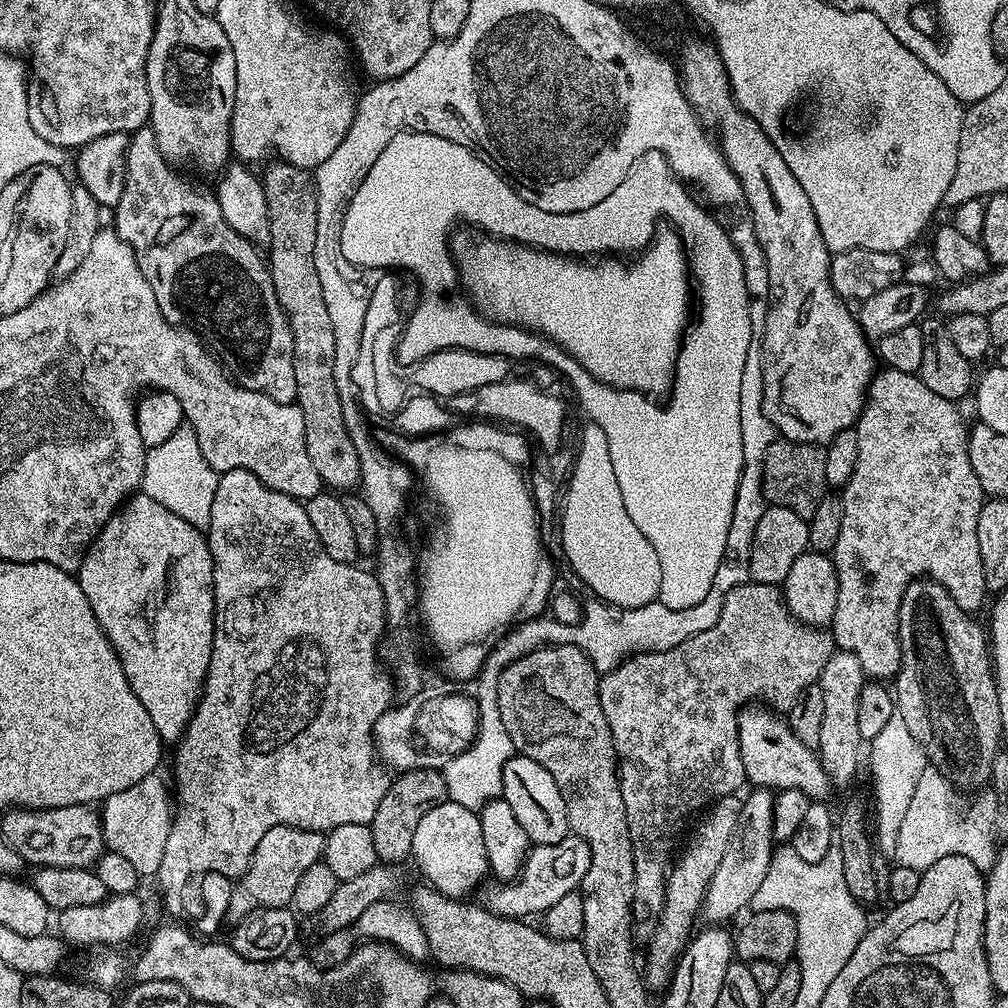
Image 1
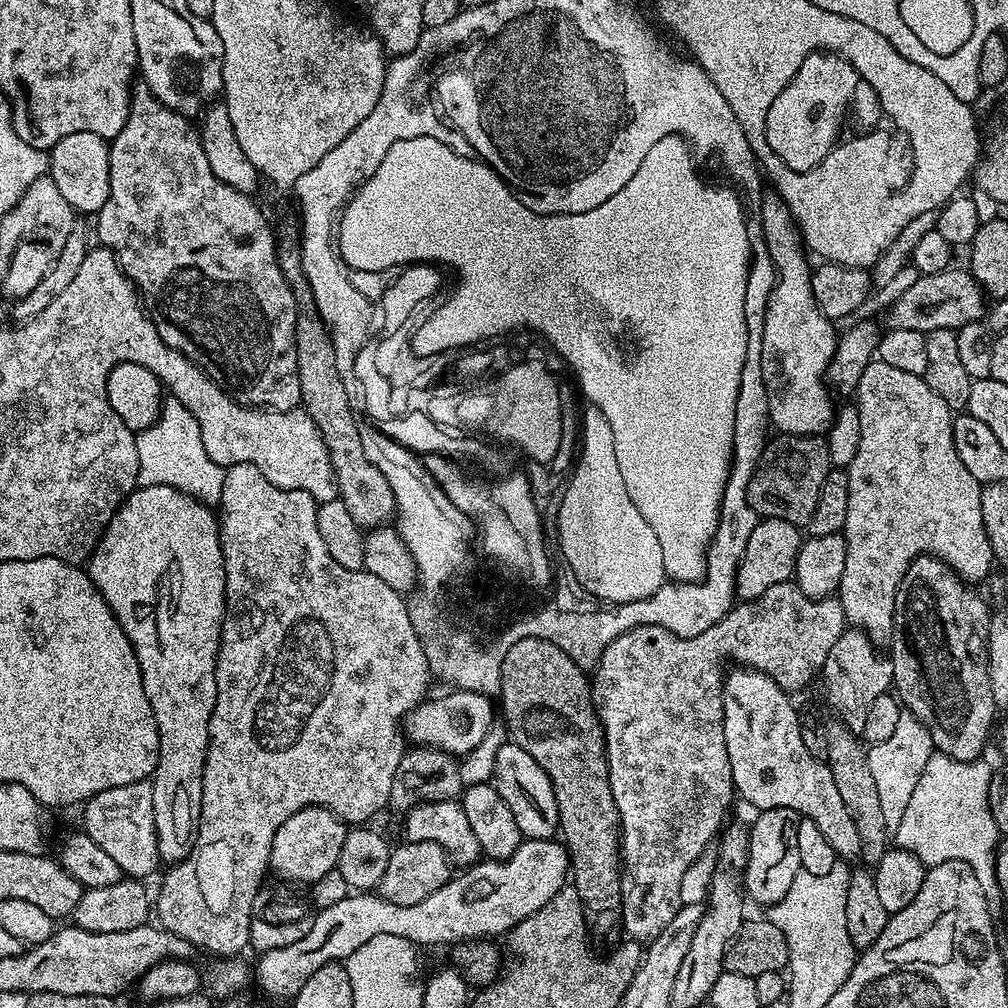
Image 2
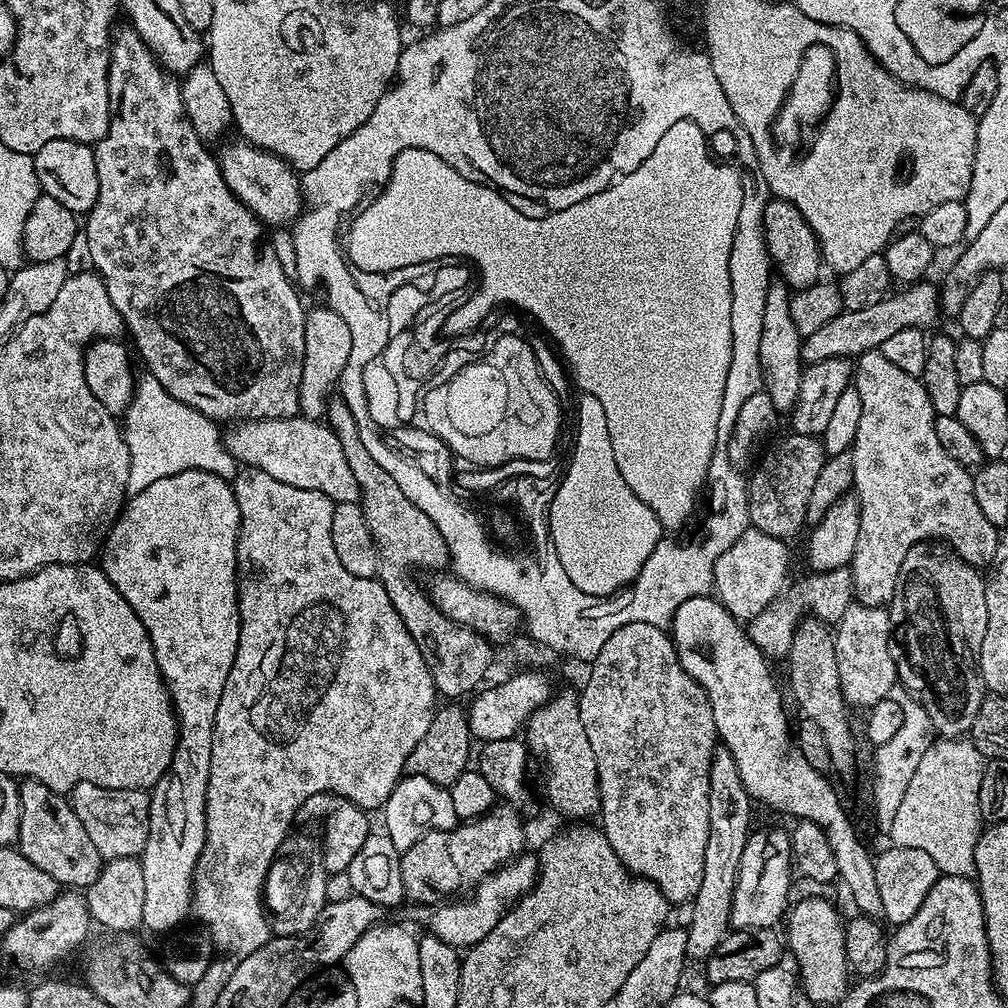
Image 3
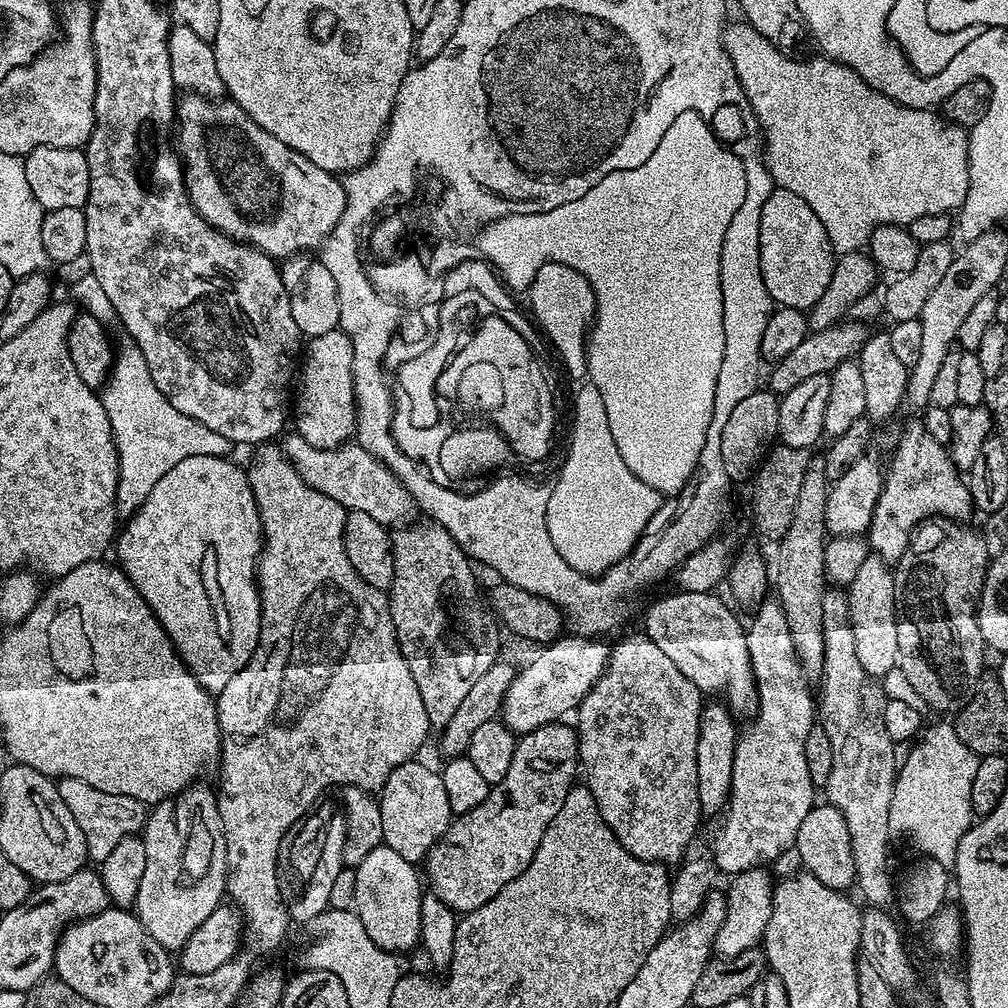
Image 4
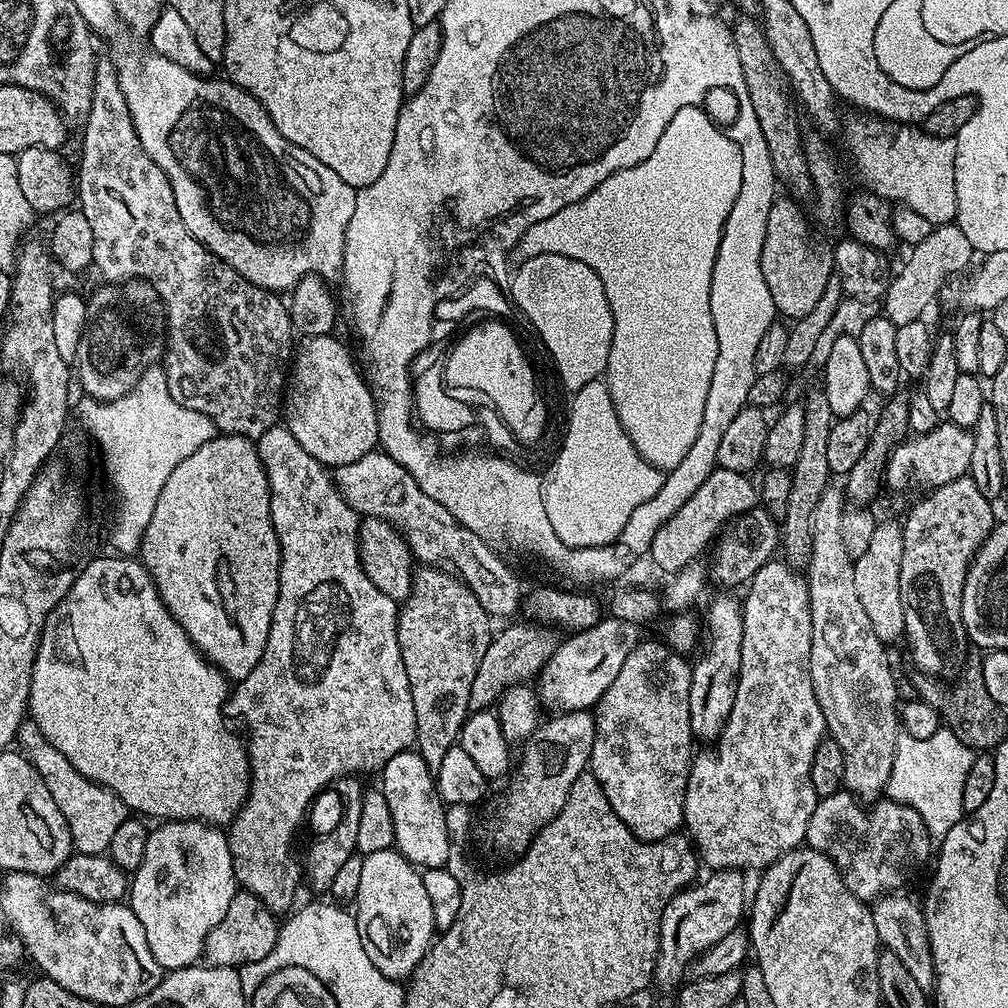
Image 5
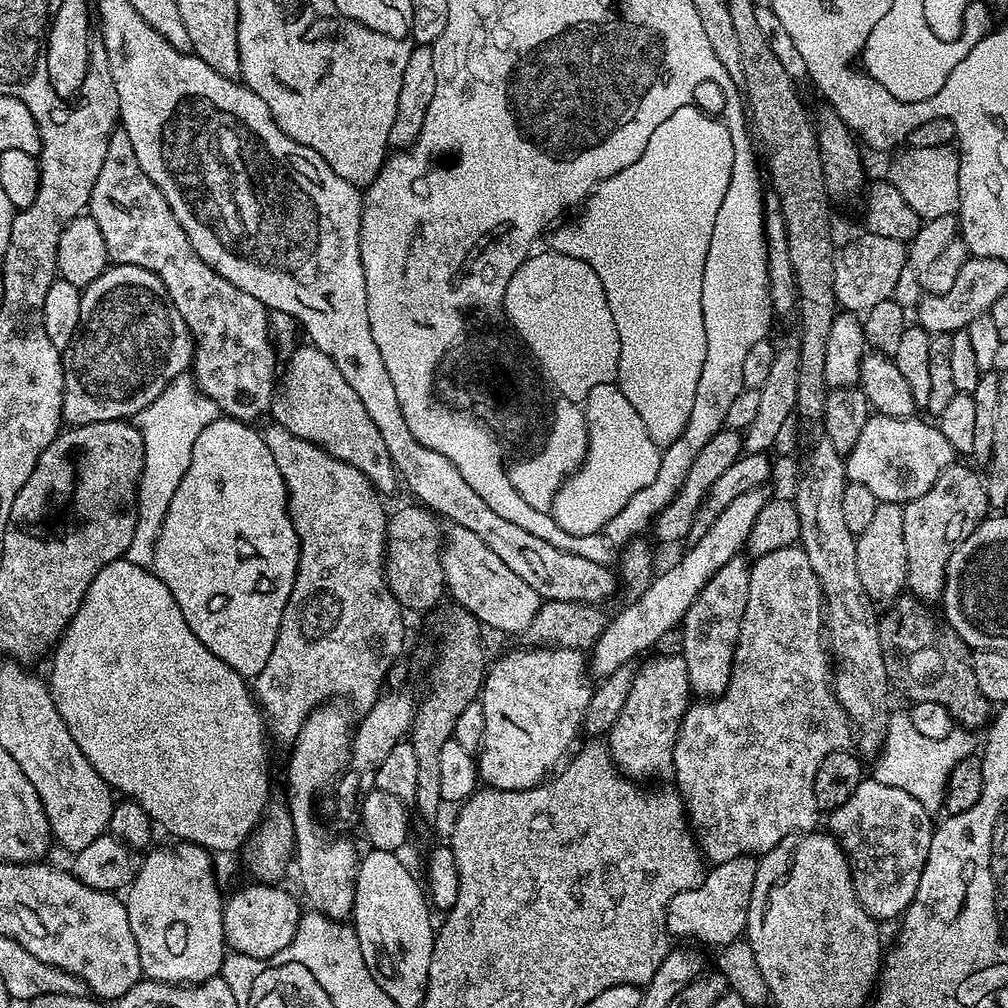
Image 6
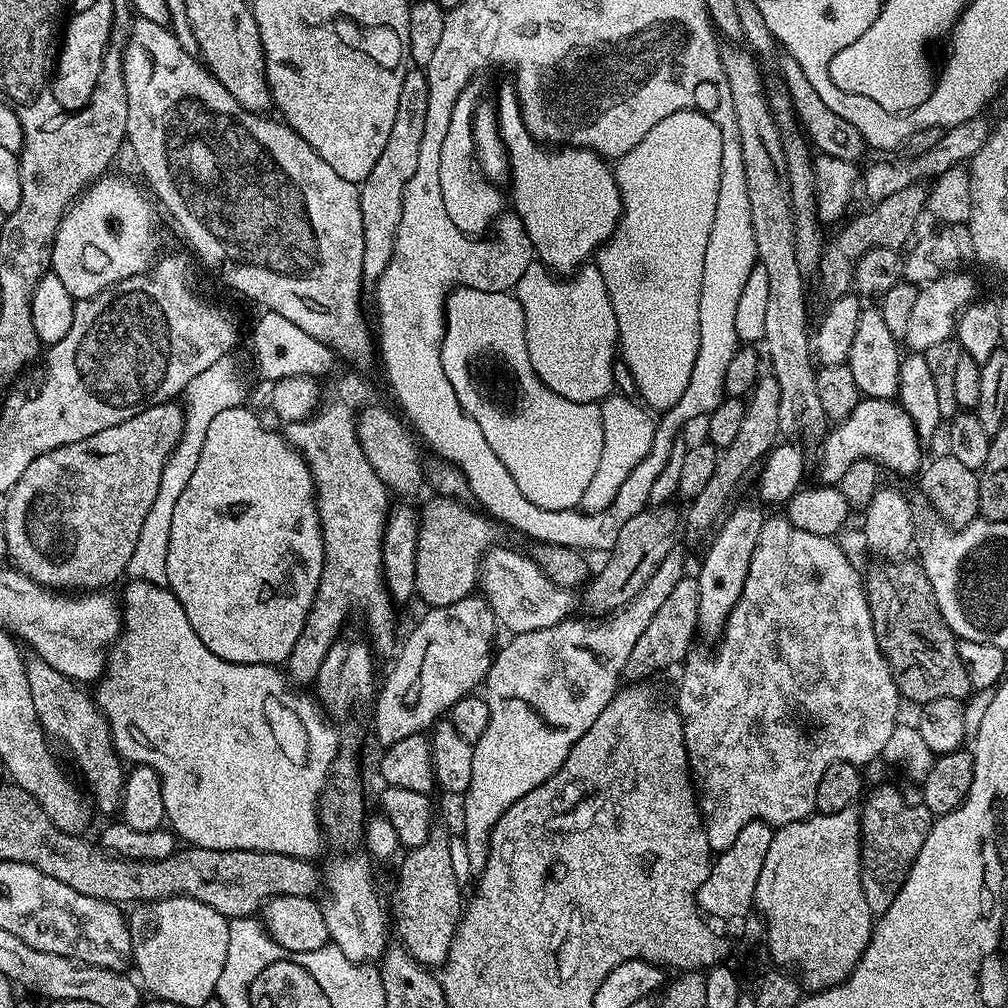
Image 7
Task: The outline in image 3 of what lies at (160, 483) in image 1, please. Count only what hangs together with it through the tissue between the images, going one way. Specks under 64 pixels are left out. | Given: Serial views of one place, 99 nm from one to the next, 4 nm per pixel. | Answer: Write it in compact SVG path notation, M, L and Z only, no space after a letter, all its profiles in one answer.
M144 374L136 381L136 392L122 416L124 446L130 458L128 496L137 496L150 482L170 478L182 470L204 470L229 482L236 479L238 462L224 444L217 421L178 402L153 376Z

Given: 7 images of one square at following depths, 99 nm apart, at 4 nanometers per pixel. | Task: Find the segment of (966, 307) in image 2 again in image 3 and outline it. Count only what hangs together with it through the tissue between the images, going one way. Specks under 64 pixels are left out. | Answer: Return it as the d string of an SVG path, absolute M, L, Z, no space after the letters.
M917 282L905 287L904 292L893 291L874 306L866 310L843 310L826 325L819 327L814 334L803 337L800 346L800 358L805 365L822 362L835 356L855 358L863 352L875 352L898 330L907 328L931 329L930 326L942 316L940 293L934 283Z

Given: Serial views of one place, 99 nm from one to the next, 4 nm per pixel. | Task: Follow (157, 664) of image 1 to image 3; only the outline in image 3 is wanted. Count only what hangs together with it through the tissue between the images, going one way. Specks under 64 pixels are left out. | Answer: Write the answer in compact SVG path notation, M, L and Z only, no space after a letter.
M182 470L170 478L150 482L137 496L128 496L120 517L112 524L98 556L99 567L114 582L118 594L138 614L154 648L160 676L176 714L176 749L170 766L150 790L148 837L138 859L146 881L146 903L142 906L143 927L168 932L189 915L192 879L206 838L206 786L210 778L210 754L214 718L222 698L222 686L234 666L240 633L240 611L236 597L236 543L240 533L238 502L231 483L204 470Z

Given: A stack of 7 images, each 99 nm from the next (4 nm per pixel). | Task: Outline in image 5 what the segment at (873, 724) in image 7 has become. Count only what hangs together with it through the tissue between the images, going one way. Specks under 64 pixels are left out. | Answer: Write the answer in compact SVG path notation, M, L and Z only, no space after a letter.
M773 558L763 564L754 574L754 578L746 585L748 593L742 596L744 621L742 622L742 670L738 678L738 690L734 694L734 710L730 710L730 718L720 736L714 742L713 752L697 751L692 757L692 769L688 774L686 790L684 791L684 823L687 835L690 837L701 861L709 864L709 869L723 870L763 870L774 864L793 848L799 848L805 843L806 826L810 826L810 814L814 814L814 806L818 799L814 786L810 782L810 762L814 762L814 750L826 738L822 706L818 706L818 698L814 694L814 686L810 682L810 638L812 623L810 622L810 602L808 601L808 581L797 569L784 562L783 559Z

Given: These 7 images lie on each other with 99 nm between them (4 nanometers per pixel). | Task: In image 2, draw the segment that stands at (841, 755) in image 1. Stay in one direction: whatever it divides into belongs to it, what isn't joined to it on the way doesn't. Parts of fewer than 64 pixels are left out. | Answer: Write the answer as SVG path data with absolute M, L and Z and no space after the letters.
M846 630L830 654L822 669L824 692L828 695L828 704L833 708L835 719L839 720L855 734L863 733L870 705L879 696L885 695L893 687L892 661L879 652L873 640L862 631Z

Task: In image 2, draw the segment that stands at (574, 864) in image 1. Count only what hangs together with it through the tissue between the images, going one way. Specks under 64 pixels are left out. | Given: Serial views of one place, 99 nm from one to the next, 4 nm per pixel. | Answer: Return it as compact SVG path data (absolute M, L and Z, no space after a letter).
M521 839L518 850L510 854L510 858L505 860L481 859L479 862L471 865L459 876L453 875L439 890L434 890L430 898L422 898L422 902L414 902L414 906L398 906L394 902L384 899L379 894L349 894L336 902L334 906L319 909L313 915L310 930L298 942L290 942L290 946L278 946L278 950L259 953L256 968L254 964L254 984L257 984L268 996L273 996L276 1000L287 1001L295 996L314 974L326 964L333 962L347 961L358 946L370 942L370 938L376 938L378 934L394 934L398 938L411 940L417 946L423 944L448 944L455 946L461 942L479 941L481 938L503 937L511 932L515 924L521 924L526 918L530 918L554 894L558 894L560 888L565 887L566 881L570 876L570 861L568 858L567 847L559 839L550 840L530 840Z

